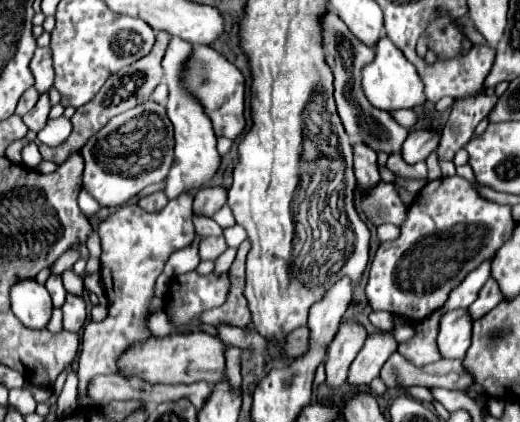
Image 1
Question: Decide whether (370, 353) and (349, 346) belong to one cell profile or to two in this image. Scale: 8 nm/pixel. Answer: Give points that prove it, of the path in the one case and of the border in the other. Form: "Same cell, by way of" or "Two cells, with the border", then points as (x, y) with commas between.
Two cells, with the border (345, 389), (350, 365), (357, 357), (359, 350), (361, 350), (368, 337)

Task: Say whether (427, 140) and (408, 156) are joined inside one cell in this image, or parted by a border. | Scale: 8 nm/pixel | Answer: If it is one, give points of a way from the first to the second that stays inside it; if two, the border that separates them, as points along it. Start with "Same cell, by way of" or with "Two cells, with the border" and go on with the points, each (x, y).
Same cell, by way of (416, 146)

